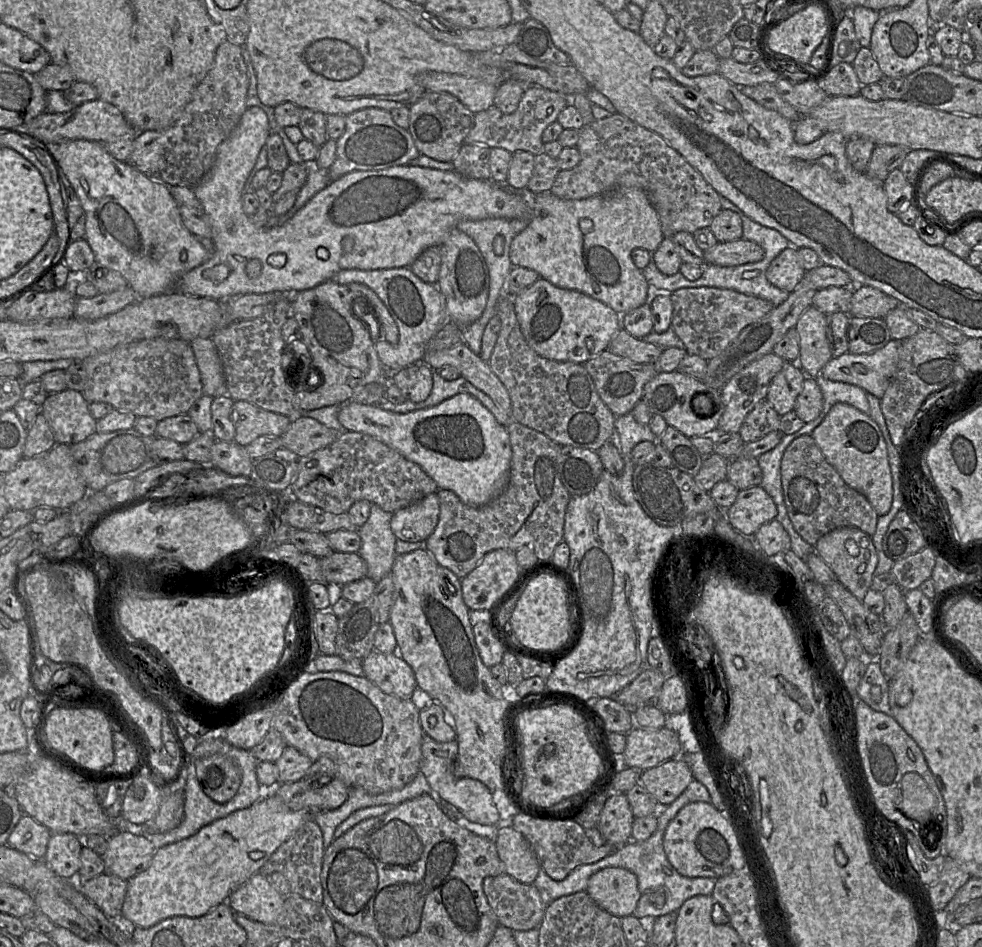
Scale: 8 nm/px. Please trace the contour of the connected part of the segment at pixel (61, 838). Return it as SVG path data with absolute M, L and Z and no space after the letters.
M52 833L42 860L59 877L76 881L81 868L83 839L72 833Z

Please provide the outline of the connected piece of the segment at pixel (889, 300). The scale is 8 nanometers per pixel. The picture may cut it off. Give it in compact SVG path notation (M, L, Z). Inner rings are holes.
M854 286L850 303L851 317L882 318L900 303L893 297L870 286Z

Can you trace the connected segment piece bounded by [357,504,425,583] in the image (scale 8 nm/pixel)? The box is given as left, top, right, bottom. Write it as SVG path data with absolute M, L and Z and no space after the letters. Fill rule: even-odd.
M371 504L367 521L357 529L361 538L358 554L367 564L367 576L378 583L391 572L395 557L425 548L425 541L404 542L398 540L390 529L393 513Z

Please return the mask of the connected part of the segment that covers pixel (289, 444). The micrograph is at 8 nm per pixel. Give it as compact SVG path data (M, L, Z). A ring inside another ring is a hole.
M300 417L291 421L289 428L280 438L283 448L303 457L329 446L339 435L340 432L312 418Z

